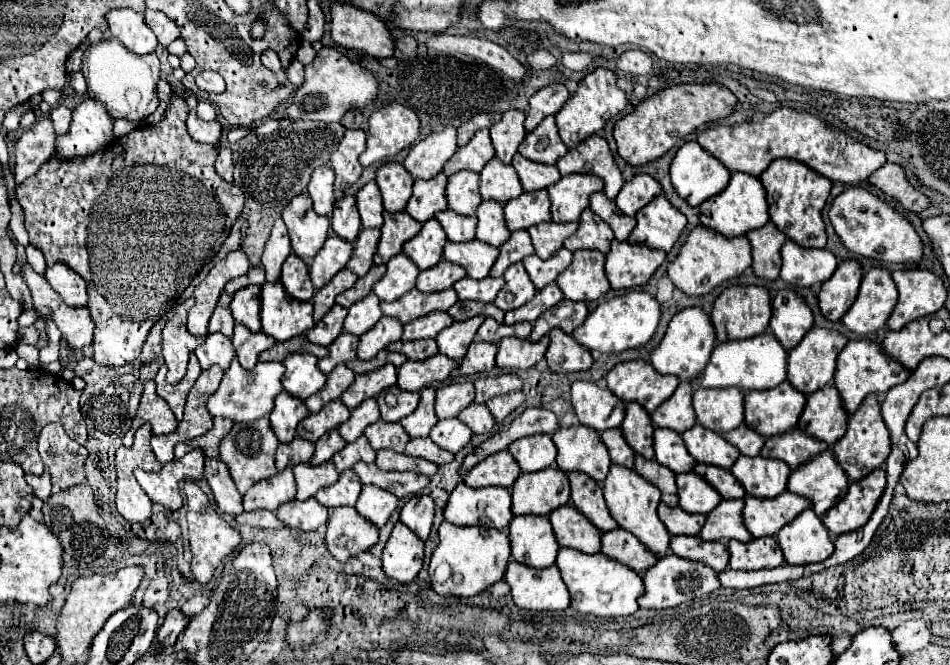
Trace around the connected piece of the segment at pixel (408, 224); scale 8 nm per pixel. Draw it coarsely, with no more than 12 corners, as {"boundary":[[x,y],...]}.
{"boundary":[[384,212],[374,264],[386,264],[422,224],[406,212]]}

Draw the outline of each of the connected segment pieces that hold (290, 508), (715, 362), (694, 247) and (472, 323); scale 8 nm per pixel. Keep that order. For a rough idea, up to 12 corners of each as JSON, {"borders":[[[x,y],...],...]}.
{"borders":[[[316,498],[282,504],[276,516],[290,528],[318,530],[328,508]],[[764,332],[716,344],[694,384],[768,390],[788,352]],[[698,224],[668,276],[692,296],[740,276],[746,236],[726,238]],[[482,316],[452,322],[436,336],[440,352],[462,360]]]}

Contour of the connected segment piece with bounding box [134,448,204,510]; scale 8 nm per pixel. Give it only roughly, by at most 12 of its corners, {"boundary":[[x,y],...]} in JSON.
{"boundary":[[194,448],[160,472],[136,468],[152,502],[180,510],[180,484],[198,480],[204,456]]}

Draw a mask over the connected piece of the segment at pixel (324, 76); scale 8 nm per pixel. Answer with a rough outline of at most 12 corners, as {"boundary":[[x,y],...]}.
{"boundary":[[334,48],[306,66],[282,118],[338,122],[376,78]]}

